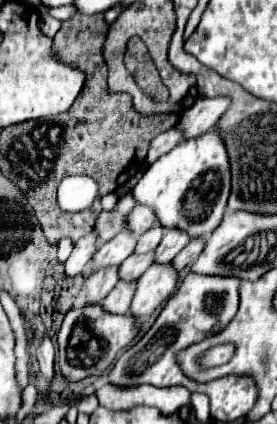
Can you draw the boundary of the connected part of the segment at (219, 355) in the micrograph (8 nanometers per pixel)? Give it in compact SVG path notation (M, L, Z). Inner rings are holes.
M220 345L220 347L214 347L210 349L210 353L206 353L204 357L204 365L210 367L210 365L222 365L226 359L232 357L232 345Z

